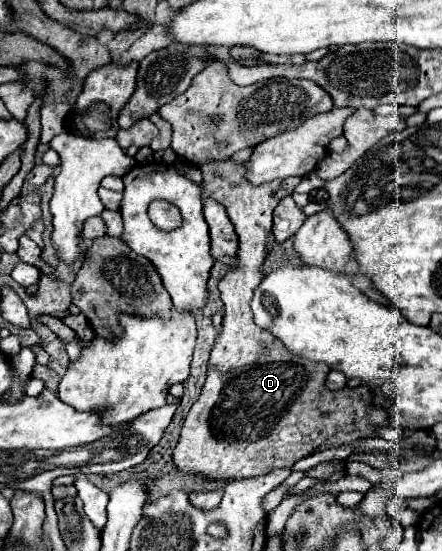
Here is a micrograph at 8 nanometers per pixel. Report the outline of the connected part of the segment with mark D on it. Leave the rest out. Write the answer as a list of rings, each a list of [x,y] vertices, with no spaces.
[[[219,161],[199,167],[203,173],[203,197],[213,197],[215,201],[223,203],[231,223],[235,225],[235,233],[239,237],[239,251],[237,263],[229,269],[229,273],[219,281],[221,299],[225,303],[223,309],[223,333],[215,339],[209,363],[207,363],[207,379],[201,389],[199,399],[193,403],[185,425],[181,429],[181,439],[173,449],[173,463],[179,473],[193,475],[207,483],[211,481],[229,481],[229,479],[247,479],[261,475],[269,469],[277,467],[293,467],[299,459],[323,451],[329,447],[351,445],[359,439],[375,439],[379,437],[381,427],[391,427],[389,415],[381,409],[373,407],[373,395],[367,385],[355,388],[344,388],[339,391],[329,391],[323,383],[329,369],[325,363],[315,363],[307,357],[293,355],[277,337],[273,337],[267,329],[261,329],[253,321],[253,313],[249,301],[257,283],[265,277],[263,275],[263,261],[269,255],[275,237],[271,233],[271,215],[277,203],[293,195],[295,187],[299,185],[299,177],[289,177],[283,183],[271,181],[269,185],[249,185],[245,181],[243,165]]]

